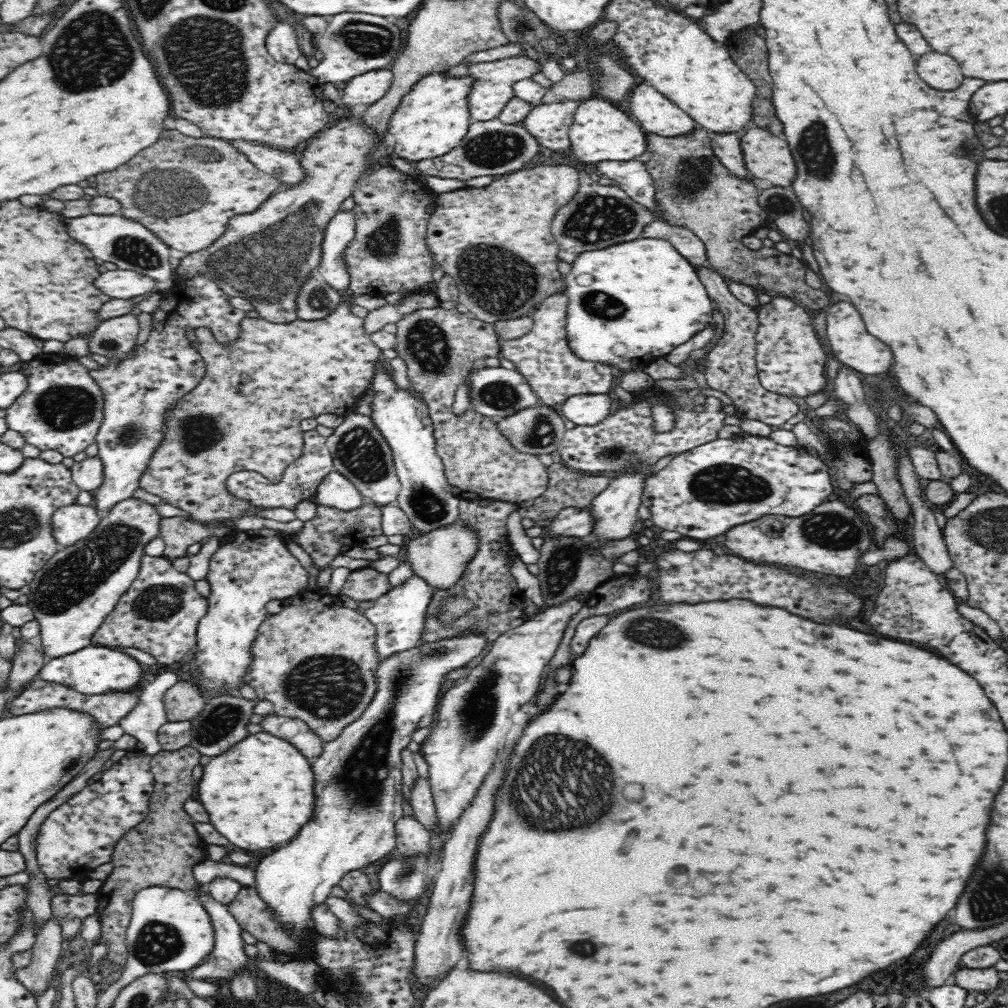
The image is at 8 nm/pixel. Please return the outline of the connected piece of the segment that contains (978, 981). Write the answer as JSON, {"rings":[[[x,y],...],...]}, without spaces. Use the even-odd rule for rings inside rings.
{"rings":[[[960,966],[953,974],[950,983],[960,986],[969,992],[987,994],[996,989],[1002,980],[998,977],[998,971],[994,967],[970,969]]]}

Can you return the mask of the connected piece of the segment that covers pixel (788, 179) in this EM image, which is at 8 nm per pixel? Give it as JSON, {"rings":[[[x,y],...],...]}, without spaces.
{"rings":[[[752,128],[742,138],[742,154],[746,168],[760,184],[790,186],[796,178],[796,162],[788,144],[768,130]]]}

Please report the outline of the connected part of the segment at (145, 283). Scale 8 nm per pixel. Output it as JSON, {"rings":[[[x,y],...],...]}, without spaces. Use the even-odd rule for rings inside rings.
{"rings":[[[116,269],[100,273],[93,283],[111,299],[126,300],[155,291],[156,281],[136,271]]]}

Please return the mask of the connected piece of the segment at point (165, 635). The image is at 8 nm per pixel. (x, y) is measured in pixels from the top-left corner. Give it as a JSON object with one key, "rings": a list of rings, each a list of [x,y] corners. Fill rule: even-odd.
{"rings":[[[144,554],[140,560],[140,572],[130,588],[119,598],[114,611],[98,626],[91,644],[112,648],[138,648],[152,654],[160,664],[174,664],[185,658],[197,644],[198,622],[207,614],[207,598],[195,591],[195,582],[174,569],[171,559]]]}

